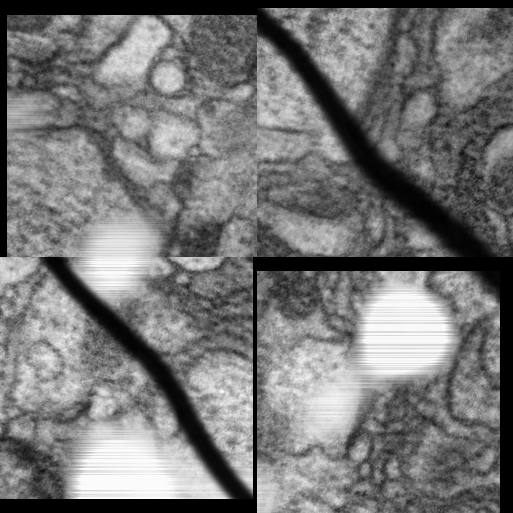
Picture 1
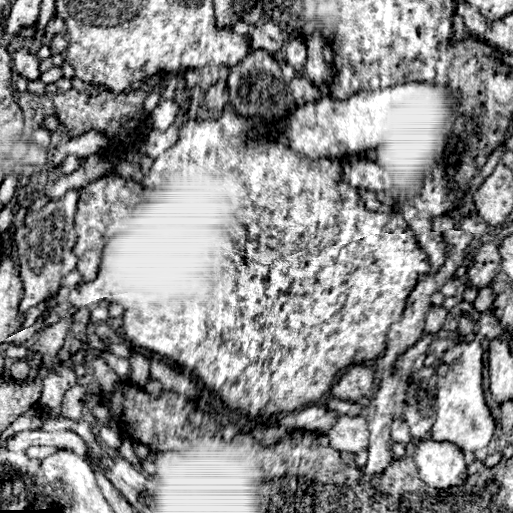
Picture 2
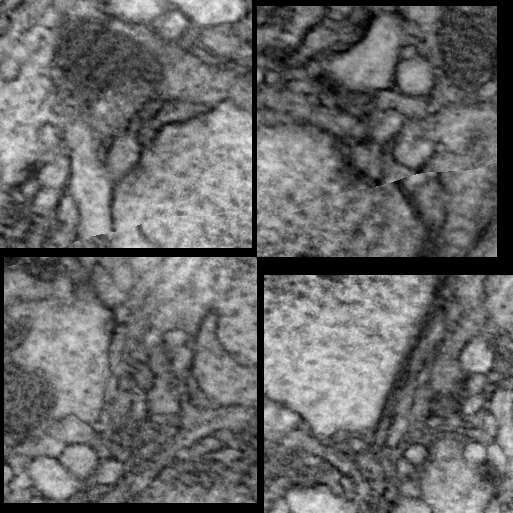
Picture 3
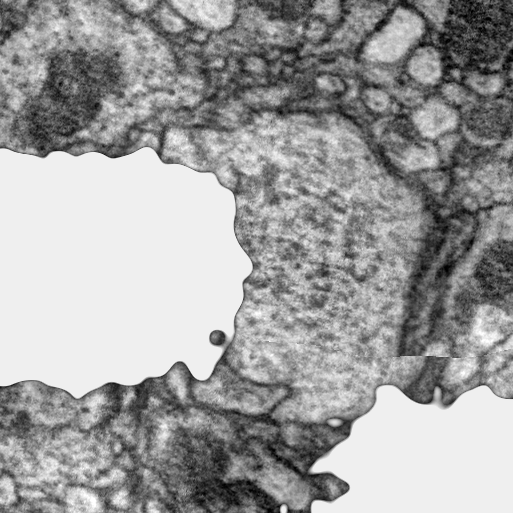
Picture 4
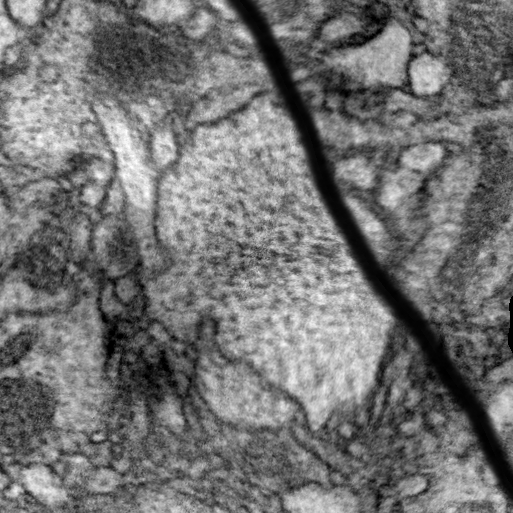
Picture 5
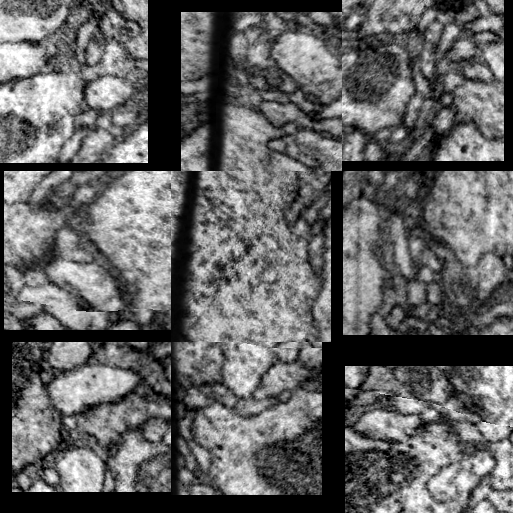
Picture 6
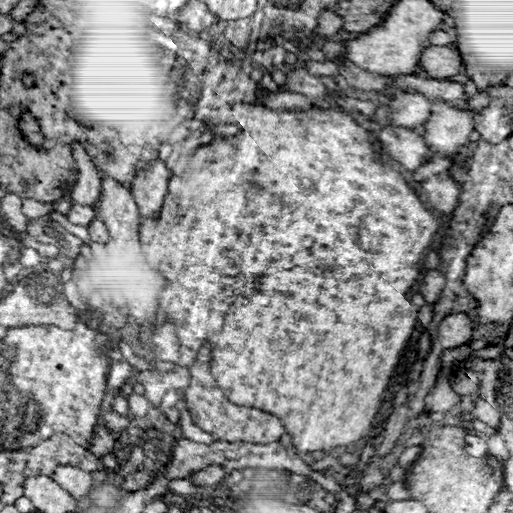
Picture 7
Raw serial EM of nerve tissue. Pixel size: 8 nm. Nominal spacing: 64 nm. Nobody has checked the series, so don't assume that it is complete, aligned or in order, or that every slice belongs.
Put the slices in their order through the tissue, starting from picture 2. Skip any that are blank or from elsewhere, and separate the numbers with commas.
2, 5, 3, 7, 1, 6, 4

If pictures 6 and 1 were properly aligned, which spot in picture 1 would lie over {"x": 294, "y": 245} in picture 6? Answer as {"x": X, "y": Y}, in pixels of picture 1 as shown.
{"x": 470, "y": 300}

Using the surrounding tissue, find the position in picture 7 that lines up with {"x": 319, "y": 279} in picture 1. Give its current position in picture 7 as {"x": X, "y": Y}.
{"x": 63, "y": 276}

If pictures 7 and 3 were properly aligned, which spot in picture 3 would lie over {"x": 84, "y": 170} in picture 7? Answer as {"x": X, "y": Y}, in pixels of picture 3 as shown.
{"x": 53, "y": 151}

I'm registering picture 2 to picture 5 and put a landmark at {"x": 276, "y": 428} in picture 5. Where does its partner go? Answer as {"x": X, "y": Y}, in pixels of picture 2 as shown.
{"x": 76, "y": 253}

